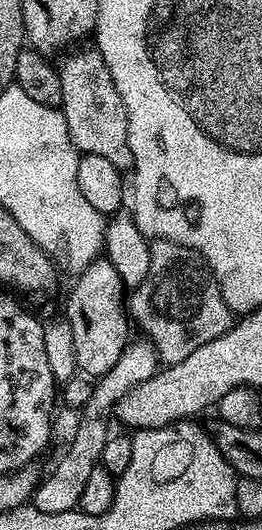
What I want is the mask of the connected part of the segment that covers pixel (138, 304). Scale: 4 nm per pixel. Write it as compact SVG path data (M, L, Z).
M165 238L156 239L151 245L150 271L141 286L132 291L131 314L136 325L141 325L140 333L152 342L165 364L187 360L195 348L203 348L203 344L223 336L231 325L229 305L204 258Z

